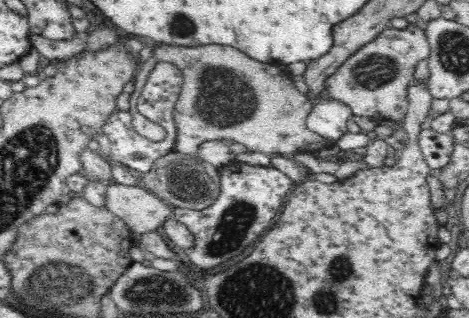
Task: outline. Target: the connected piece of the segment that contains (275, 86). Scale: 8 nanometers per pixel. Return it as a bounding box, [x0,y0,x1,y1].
[129,44,333,156]

